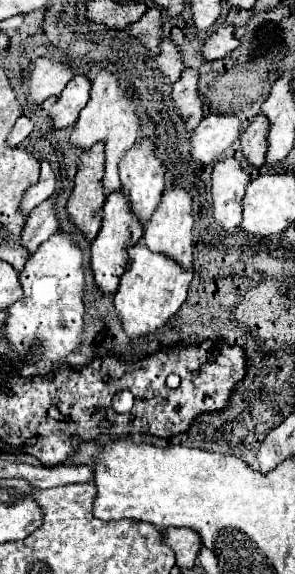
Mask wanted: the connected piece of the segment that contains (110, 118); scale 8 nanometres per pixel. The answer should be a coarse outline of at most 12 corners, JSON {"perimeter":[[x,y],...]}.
{"perimeter":[[102,68],[70,142],[106,144],[106,194],[138,140],[140,118],[118,74]]}

